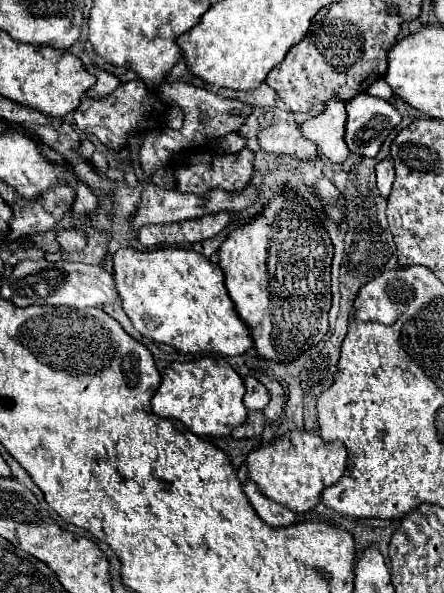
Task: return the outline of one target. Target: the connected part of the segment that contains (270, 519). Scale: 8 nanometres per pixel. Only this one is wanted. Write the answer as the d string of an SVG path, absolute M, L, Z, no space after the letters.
M246 482L244 494L250 500L252 508L256 510L256 514L260 516L260 520L266 522L268 526L280 528L280 526L292 526L292 524L300 522L300 518L294 512L290 512L288 508L280 506L278 502L272 502L270 498L264 498L254 482Z

